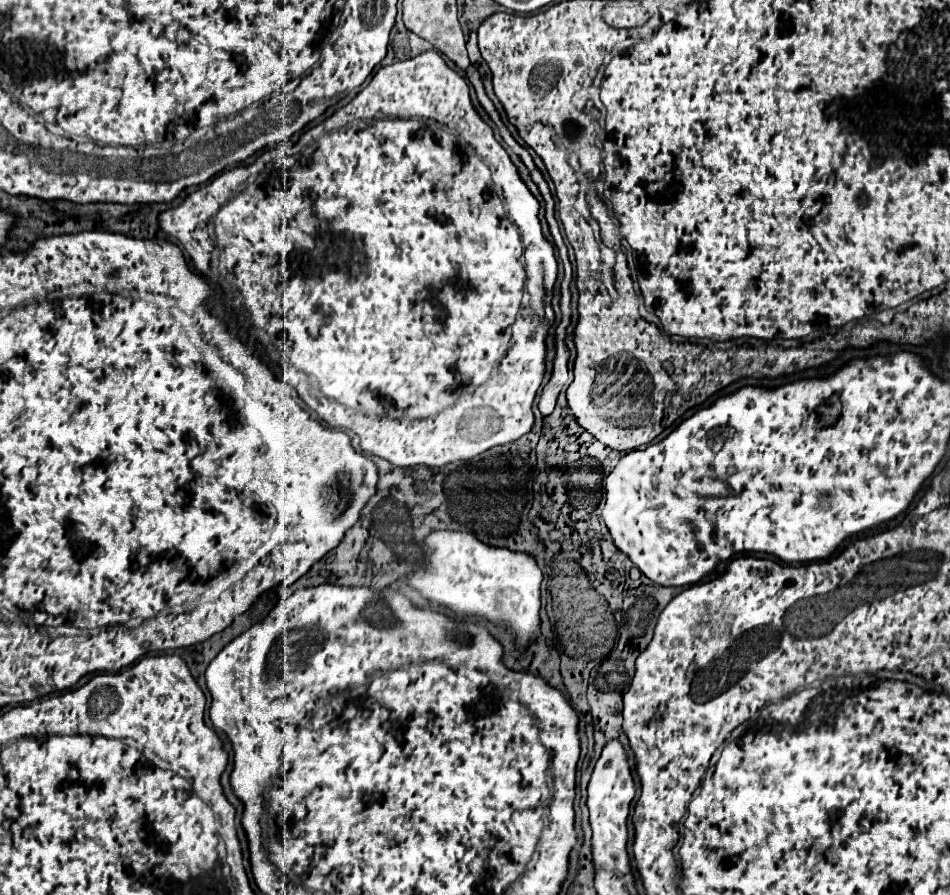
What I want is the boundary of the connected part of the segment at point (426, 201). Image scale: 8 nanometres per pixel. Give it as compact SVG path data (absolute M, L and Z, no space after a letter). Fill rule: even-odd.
M426 50L410 60L402 60L402 62L380 68L374 74L374 78L370 80L370 84L364 90L360 90L352 98L350 104L336 110L330 118L326 118L316 128L308 130L304 134L304 138L310 140L310 144L306 144L306 148L298 148L298 152L294 152L294 148L290 148L284 156L280 156L278 146L276 146L272 150L266 150L250 166L241 166L237 167L238 169L233 168L222 172L218 178L210 181L210 190L206 190L205 184L196 192L192 192L188 196L190 200L186 198L180 204L182 210L170 208L170 210L160 212L158 214L160 230L164 230L168 236L176 238L178 246L182 246L188 252L188 256L192 258L196 270L200 274L204 274L206 278L213 278L212 282L220 286L225 306L231 303L232 298L235 300L235 296L242 297L240 312L248 312L254 326L268 332L274 338L278 350L284 356L288 356L288 360L281 360L283 362L283 365L280 365L283 370L281 380L286 378L290 382L290 386L296 388L296 392L302 396L302 400L312 410L316 410L318 416L324 422L328 422L330 428L344 428L344 430L356 432L360 436L360 446L366 454L380 456L400 468L418 466L418 464L446 466L450 462L470 460L494 446L510 444L510 442L522 438L534 426L534 396L536 396L538 388L542 386L542 380L546 374L546 336L556 320L554 310L552 310L552 290L554 290L554 282L558 278L558 260L556 260L554 244L550 240L546 240L542 234L542 226L538 220L540 202L534 198L530 188L520 178L520 172L514 166L514 162L510 160L508 152L494 138L494 130L480 118L476 108L472 106L468 82L458 72L454 72L436 50ZM418 116L432 118L432 120L422 120ZM350 120L374 120L374 124L370 124L370 128L358 128L358 132L354 132L354 136L350 136L348 140L340 140L342 136L346 136L346 124L350 124ZM466 142L470 142L478 154ZM494 182L500 184L504 190L504 200L506 200L508 212L504 208L502 190ZM237 184L241 184L240 187L243 184L246 186L244 186L244 190L240 190L229 200L229 193L226 192L236 191ZM210 218L212 218L214 238L210 236L210 230L208 230ZM522 301L528 307L520 307ZM420 376L428 378L432 382L424 388L426 390L424 394L418 390L414 394L414 384L418 384Z

